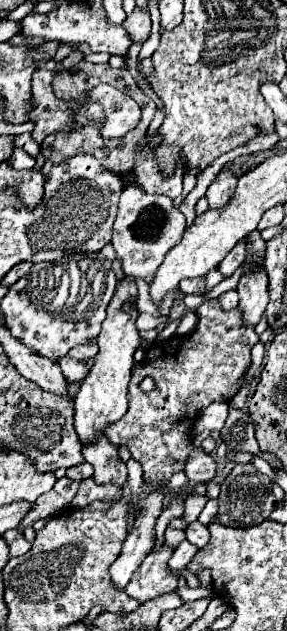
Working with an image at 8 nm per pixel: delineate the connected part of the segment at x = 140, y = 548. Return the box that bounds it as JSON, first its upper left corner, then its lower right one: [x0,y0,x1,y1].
[110,487,166,589]

